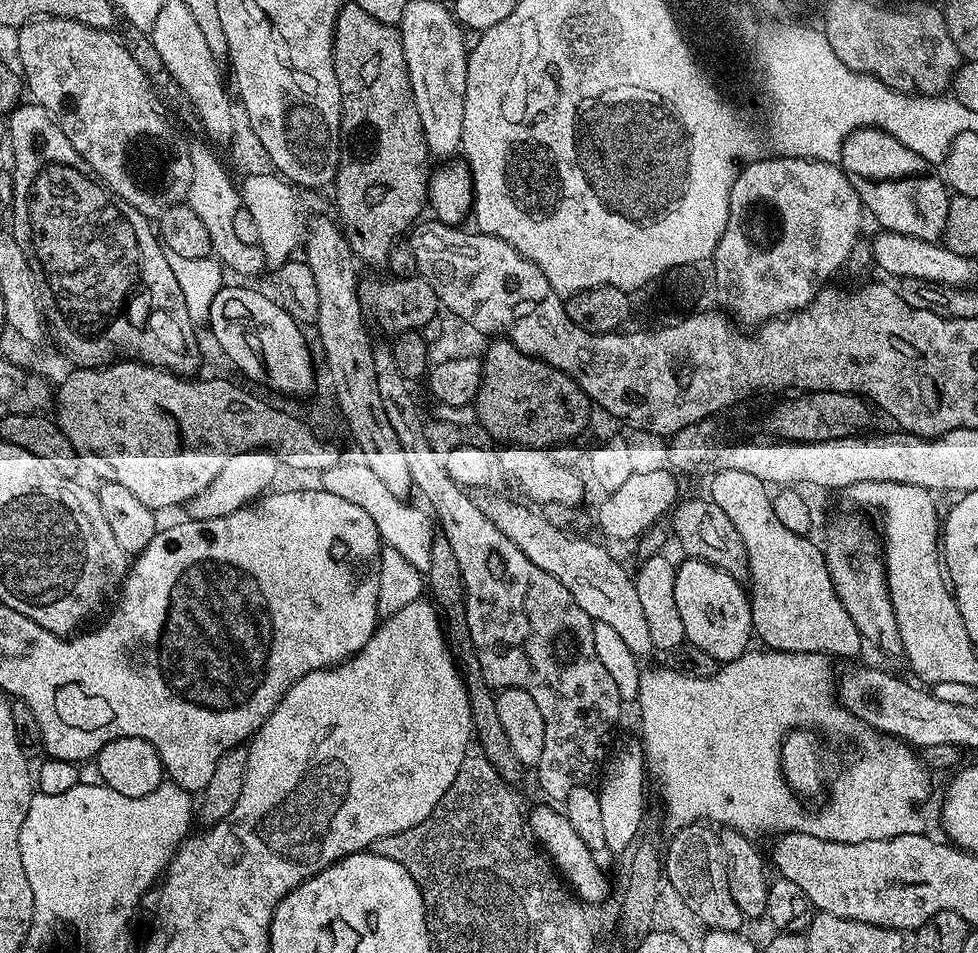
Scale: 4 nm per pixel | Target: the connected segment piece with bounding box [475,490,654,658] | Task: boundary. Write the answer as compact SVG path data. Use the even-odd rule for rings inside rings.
M481 491L476 497L476 504L479 509L486 514L486 518L494 523L496 529L502 531L506 538L510 538L512 542L539 569L546 570L556 580L562 582L562 586L570 591L571 596L578 606L590 614L593 621L606 623L626 642L626 646L630 649L633 655L637 658L652 654L654 650L653 639L650 636L650 629L647 627L646 616L643 613L642 602L639 601L638 590L636 588L635 579L627 570L604 548L600 545L580 538L571 536L573 533L565 528L554 526L552 522L545 518L544 514L529 505L522 505L514 502L504 496L492 494L493 491Z

